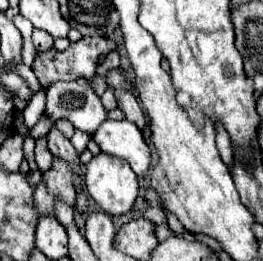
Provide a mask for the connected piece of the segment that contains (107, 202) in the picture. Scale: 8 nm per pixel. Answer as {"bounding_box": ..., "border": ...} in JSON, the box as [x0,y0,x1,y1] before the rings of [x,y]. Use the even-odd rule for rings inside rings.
{"bounding_box":[85,152,139,216],"border":[[[103,152],[87,164],[85,184],[99,208],[111,216],[129,212],[139,192],[137,174],[131,166],[125,160]]]}

